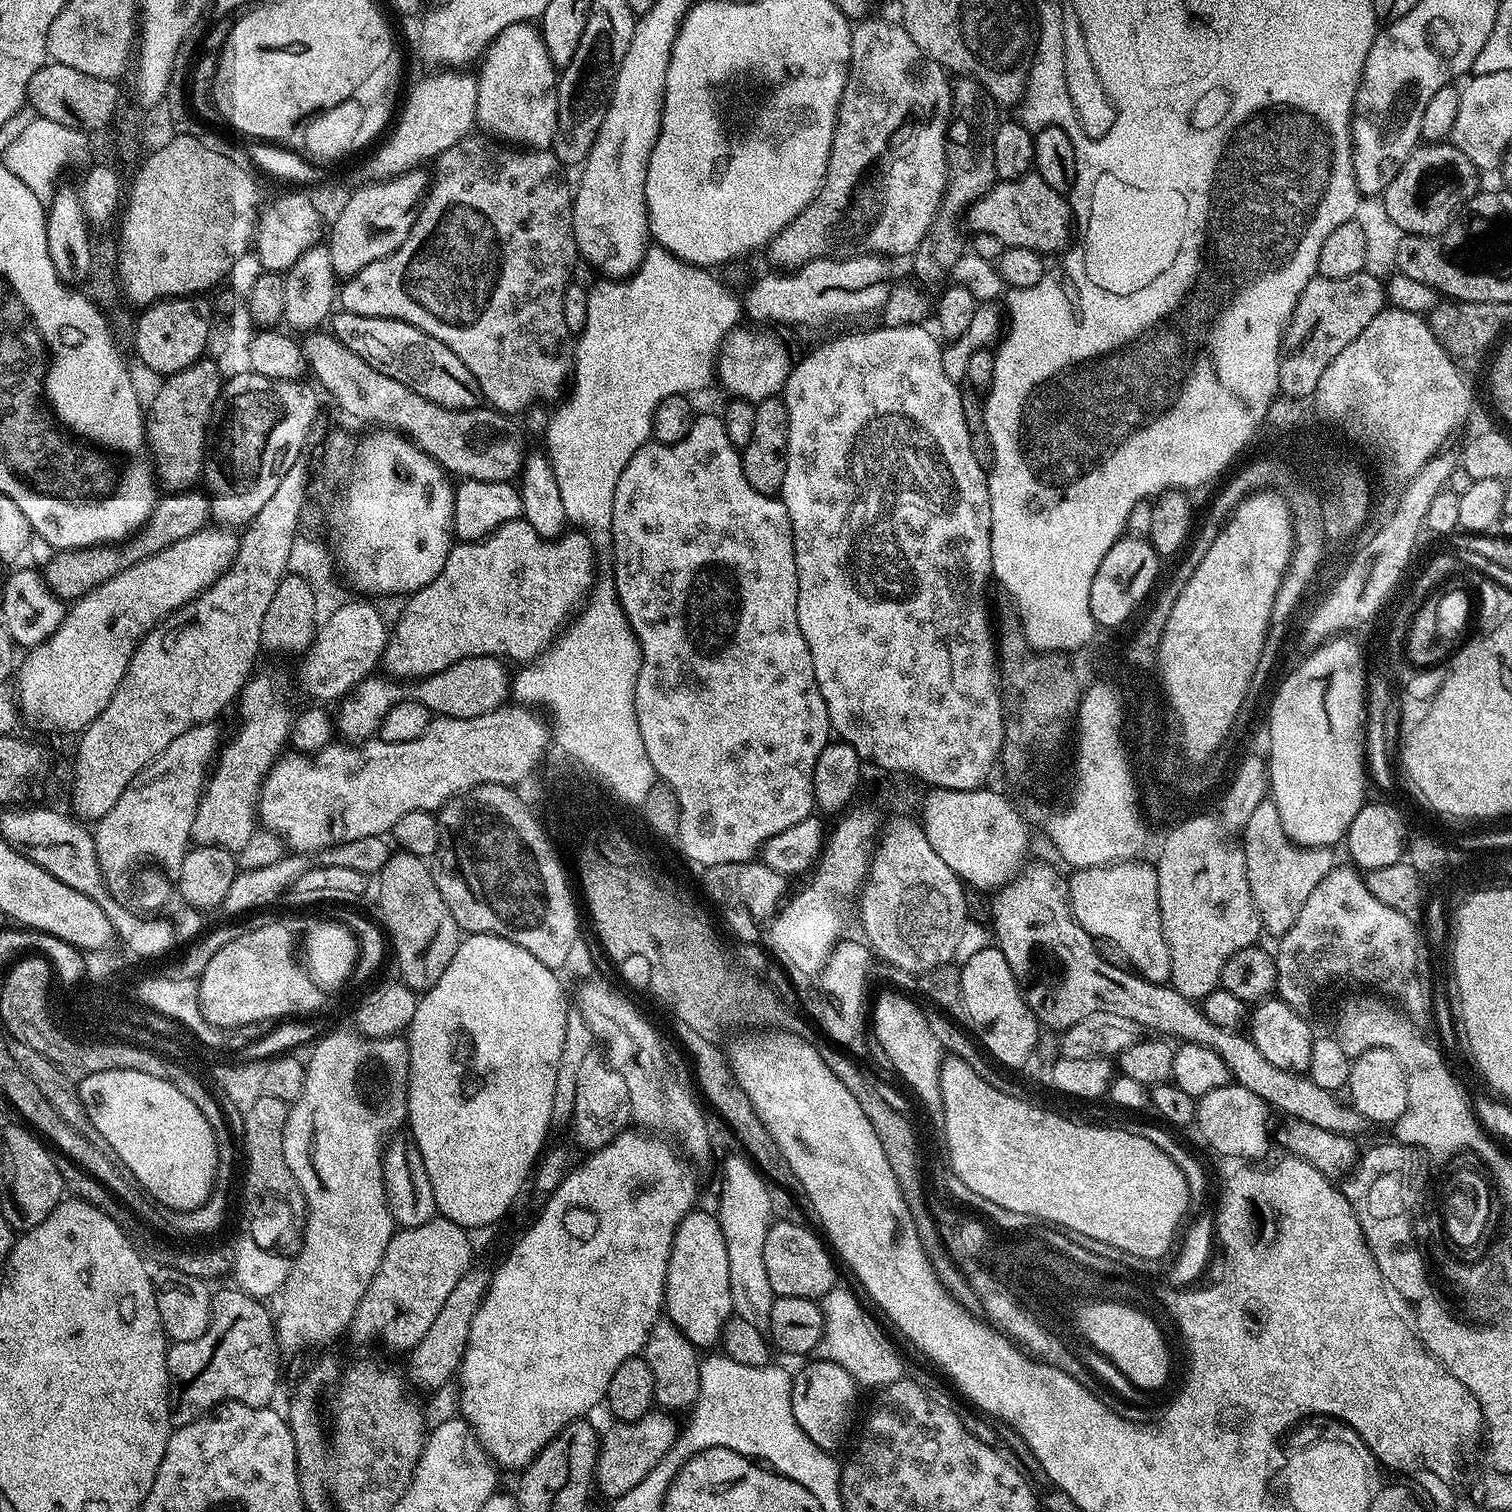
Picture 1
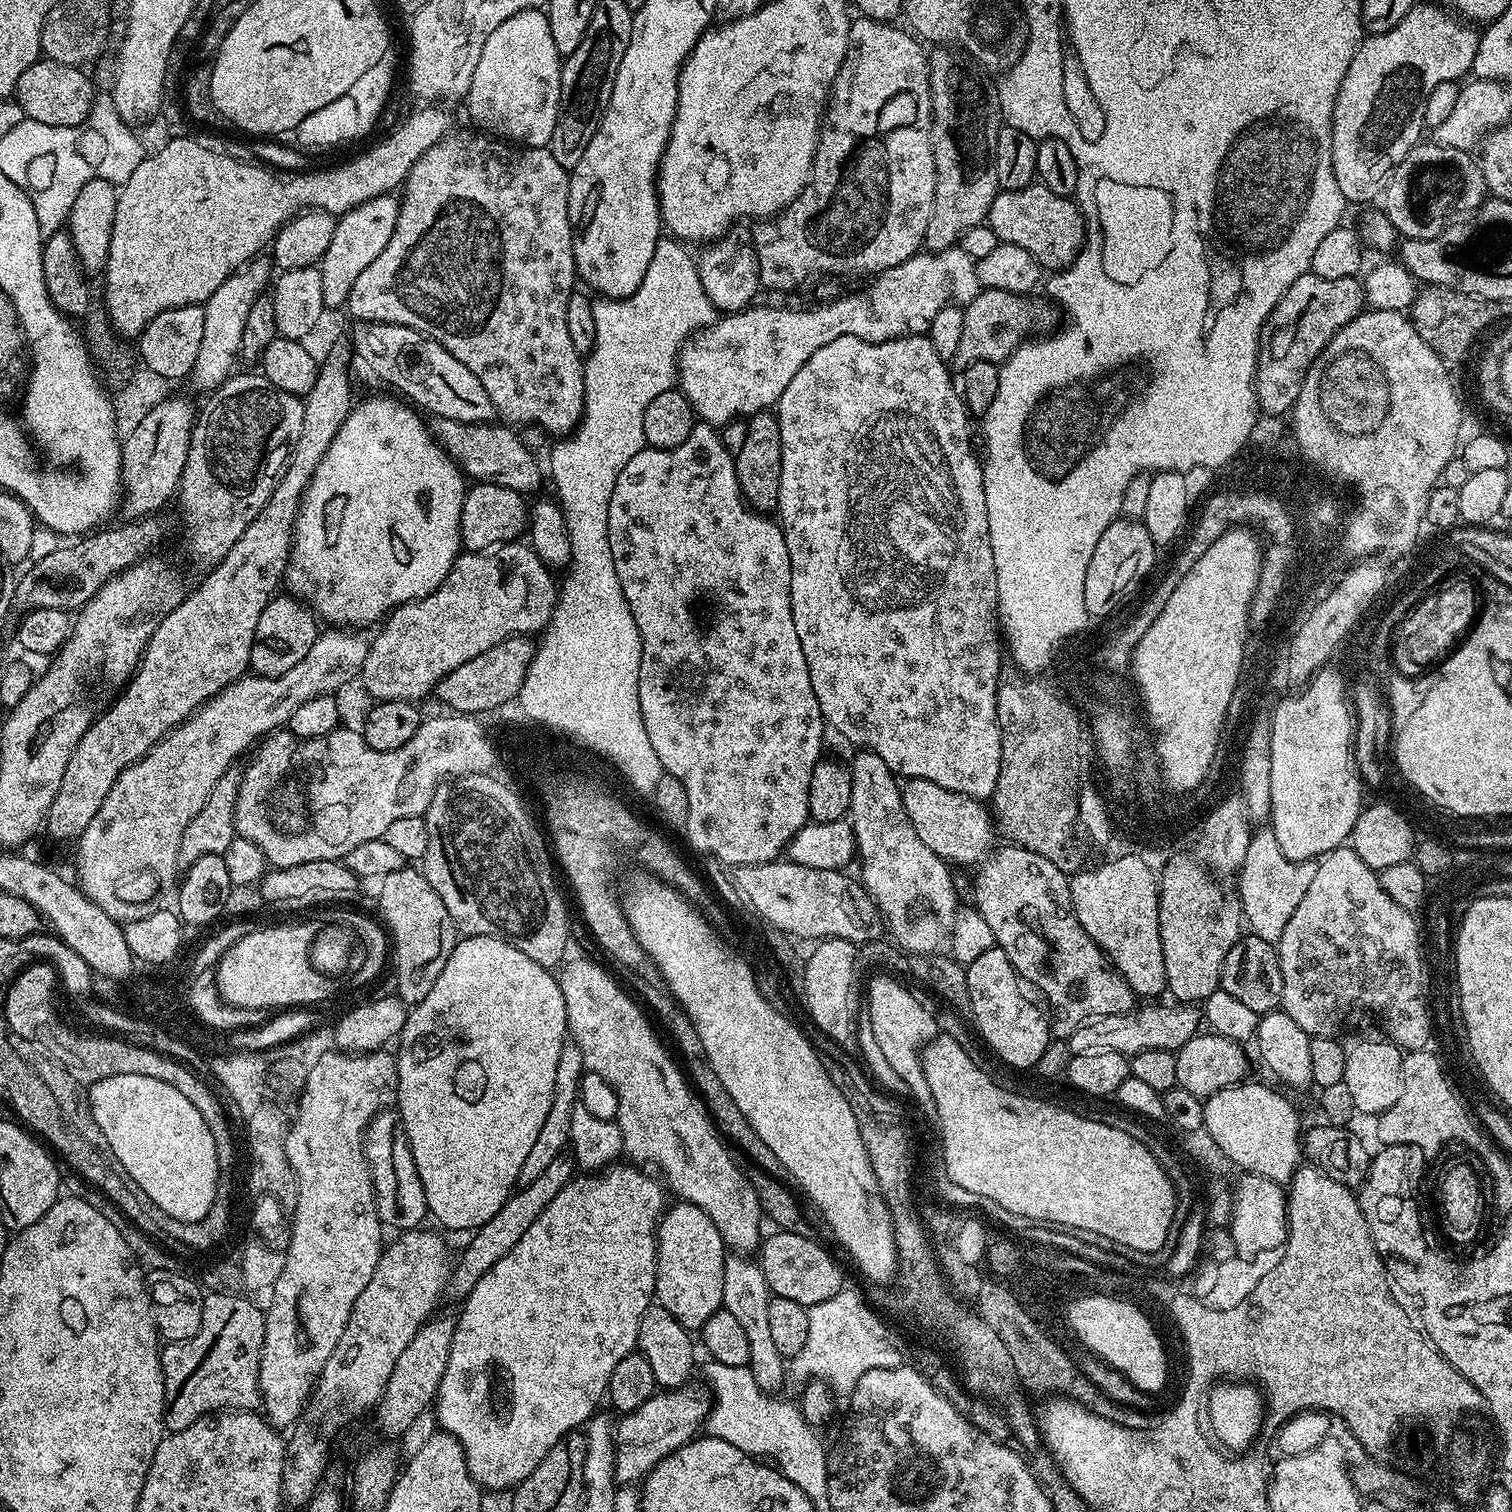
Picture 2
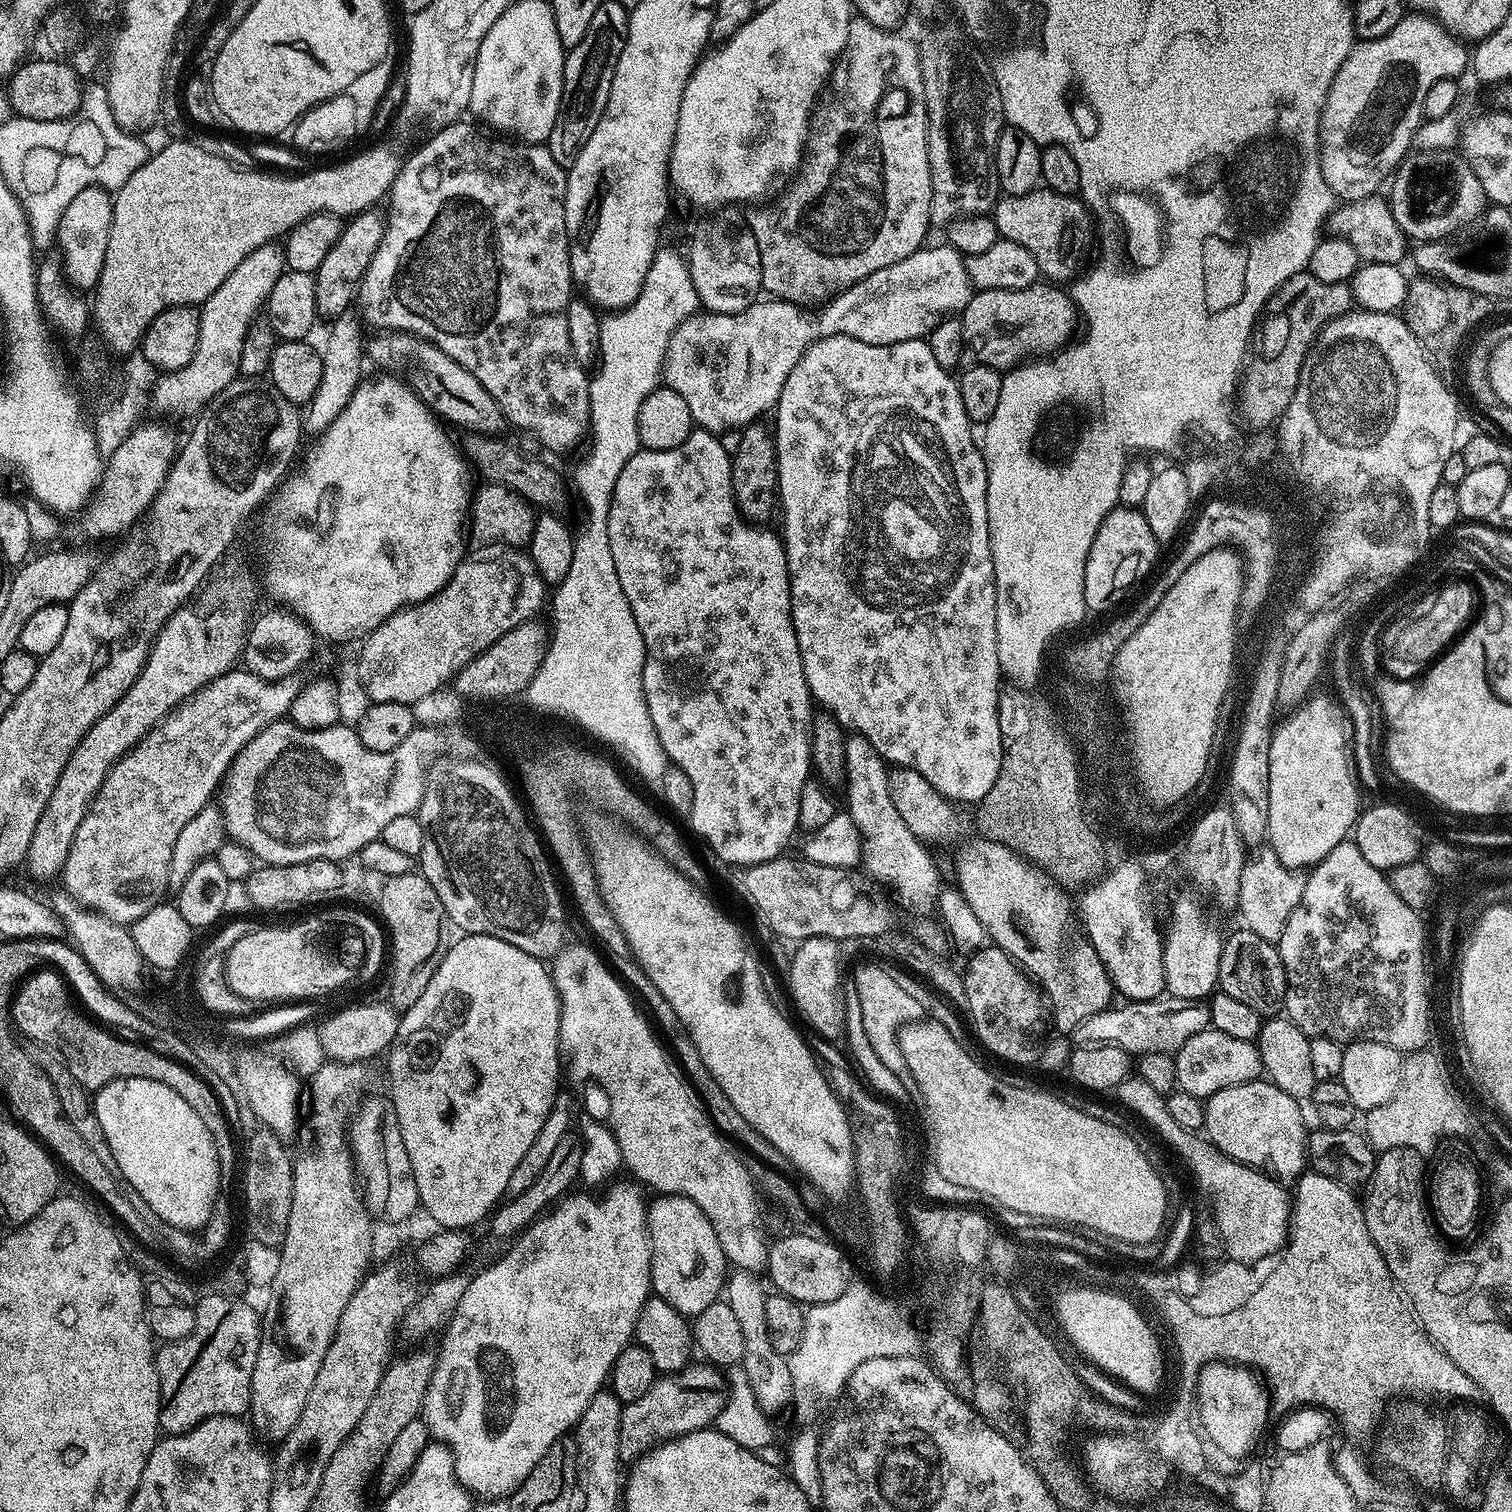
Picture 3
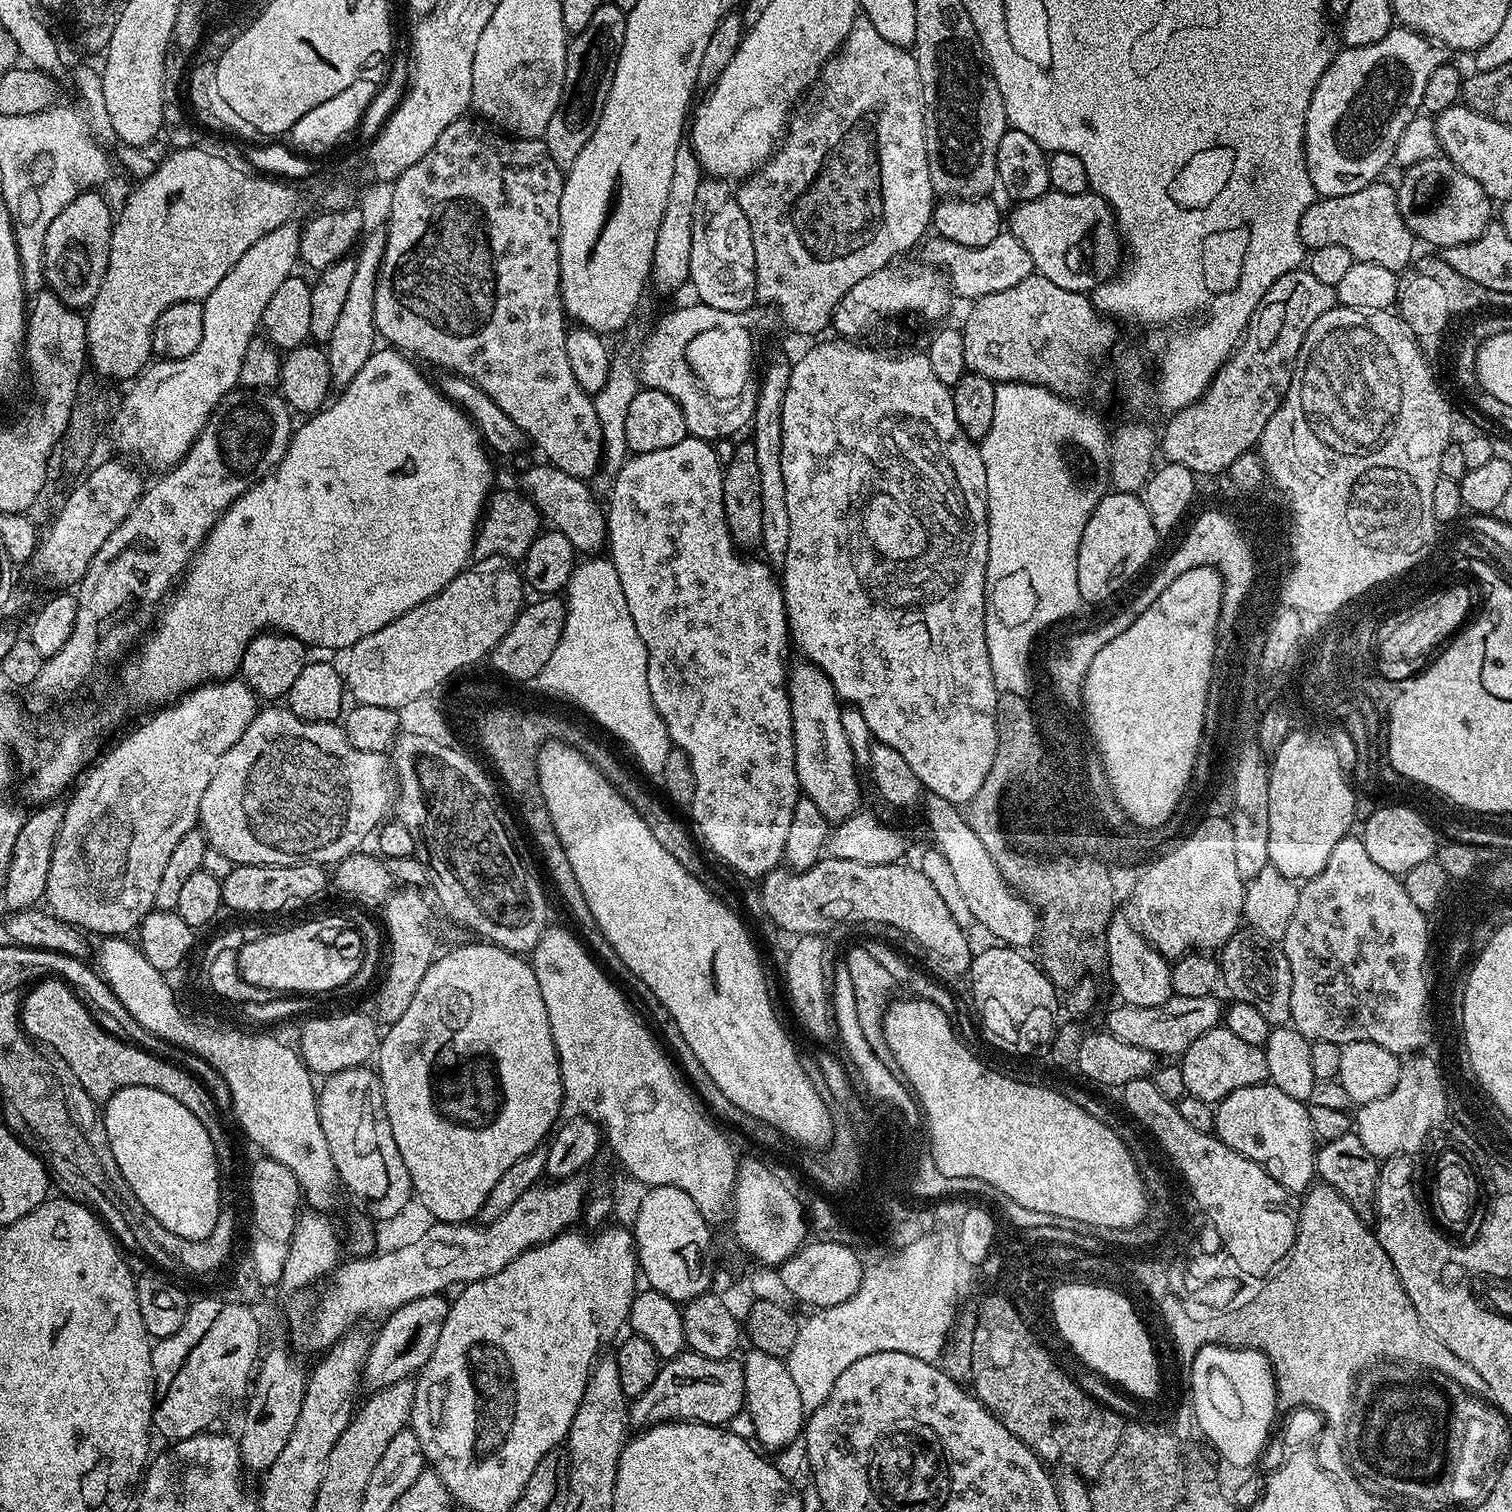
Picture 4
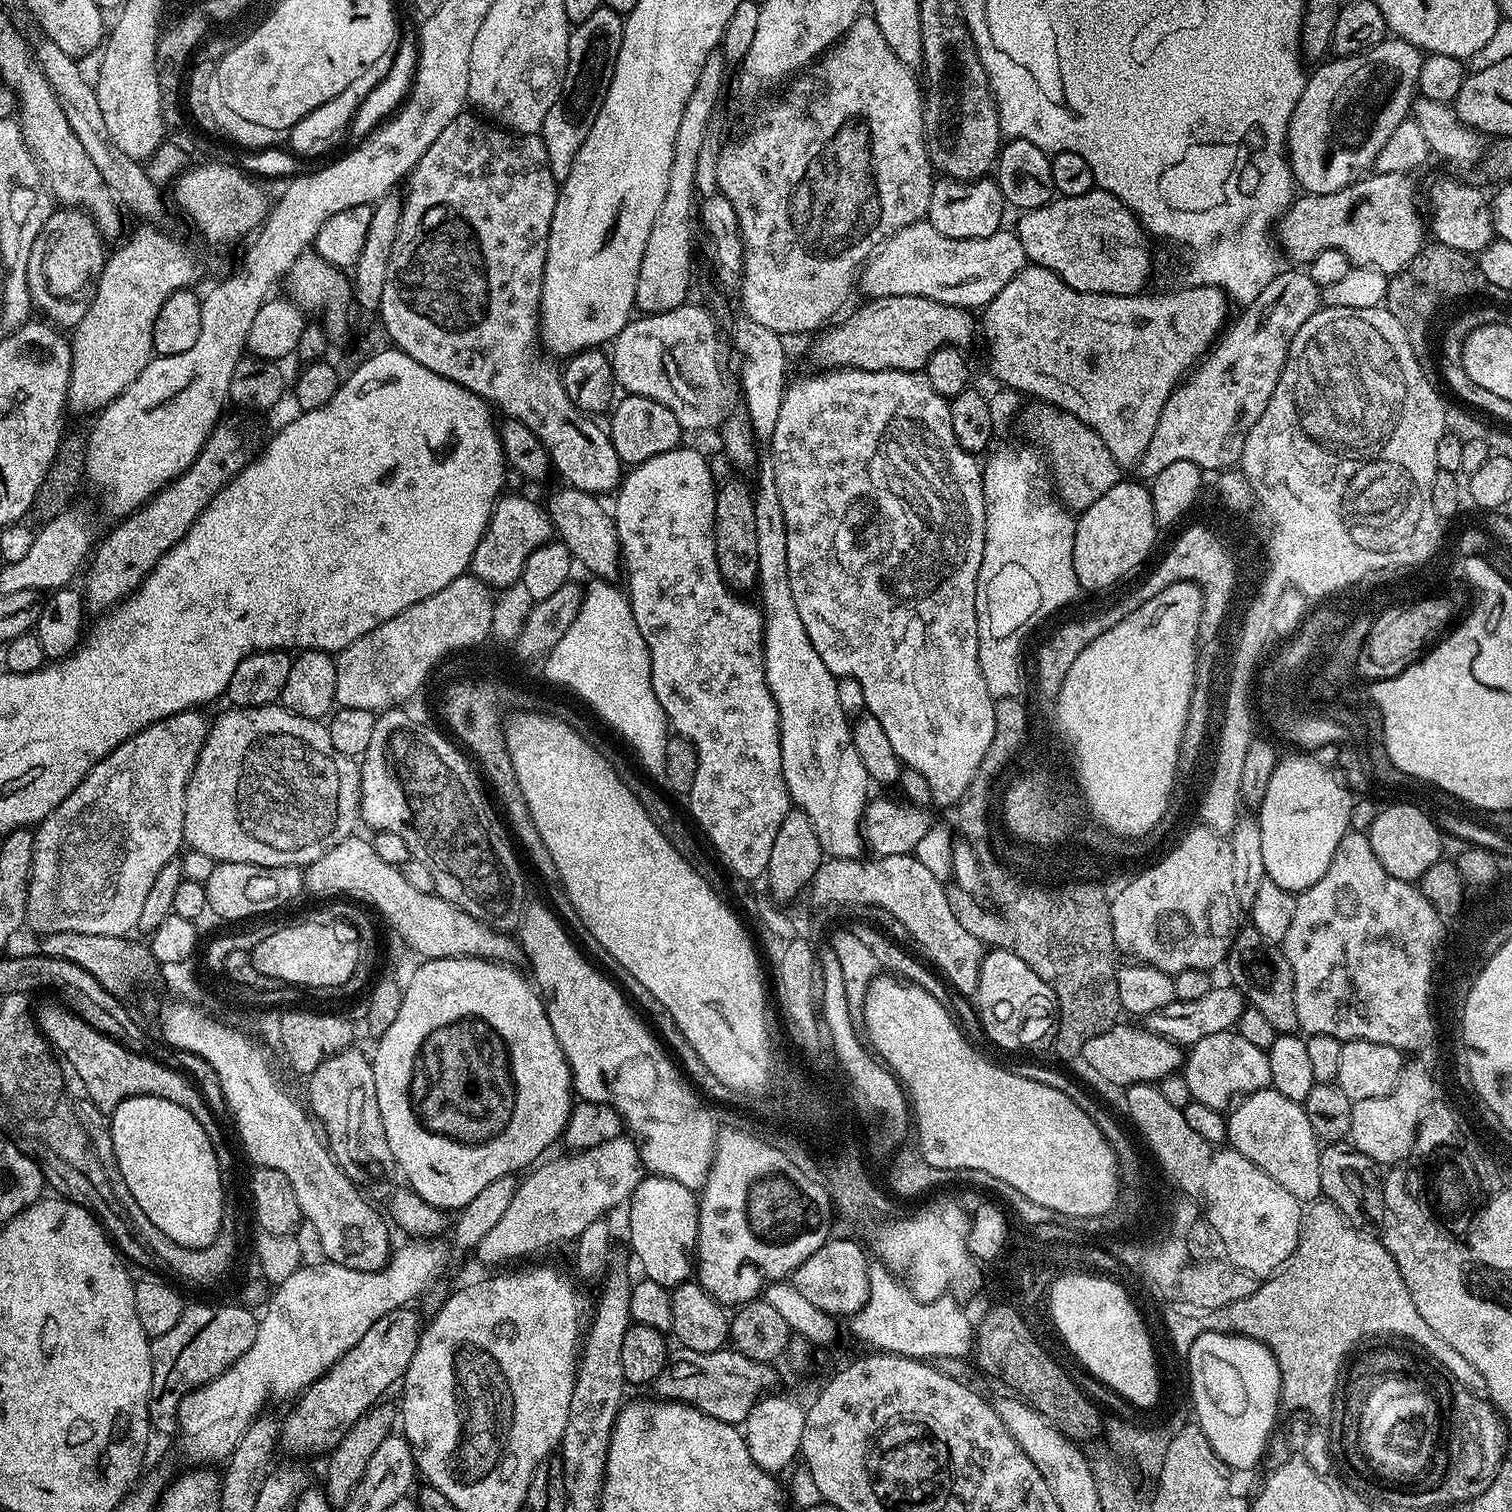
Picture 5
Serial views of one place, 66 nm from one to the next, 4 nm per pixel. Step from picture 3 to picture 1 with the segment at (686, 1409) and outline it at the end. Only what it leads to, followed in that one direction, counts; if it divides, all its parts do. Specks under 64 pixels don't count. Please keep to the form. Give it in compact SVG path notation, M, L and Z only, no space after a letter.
M653 1410L638 1418L634 1422L625 1424L623 1422L613 1423L613 1428L608 1433L603 1433L598 1444L598 1455L596 1457L596 1471L594 1473L595 1483L600 1484L600 1492L608 1496L609 1501L618 1499L626 1490L638 1486L654 1466L674 1446L678 1435L678 1424L671 1420L669 1413L664 1410Z

